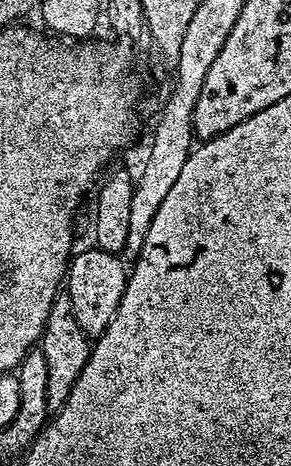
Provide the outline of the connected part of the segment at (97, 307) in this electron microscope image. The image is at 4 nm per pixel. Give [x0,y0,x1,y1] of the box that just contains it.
[69,247,129,339]

